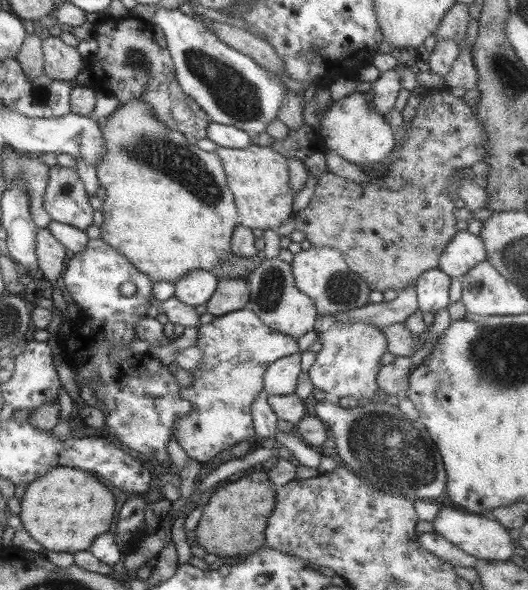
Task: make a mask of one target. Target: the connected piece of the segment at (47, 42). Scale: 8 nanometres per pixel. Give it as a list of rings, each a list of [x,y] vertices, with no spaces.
[[[58,37],[42,39],[42,73],[50,80],[69,81],[83,67],[83,57],[75,47],[63,44]]]

